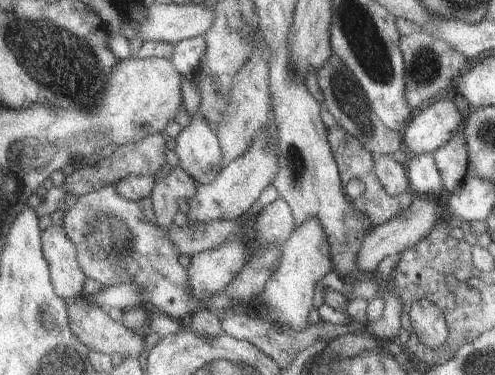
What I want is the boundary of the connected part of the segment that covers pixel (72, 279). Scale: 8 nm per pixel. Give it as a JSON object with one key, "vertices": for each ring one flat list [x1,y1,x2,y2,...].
{"vertices":[[60,225,42,231,43,255,54,292,65,301,82,295,87,274,77,261,77,250]]}

